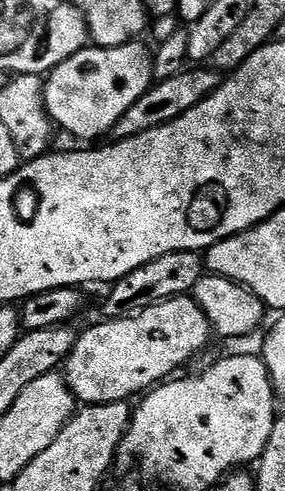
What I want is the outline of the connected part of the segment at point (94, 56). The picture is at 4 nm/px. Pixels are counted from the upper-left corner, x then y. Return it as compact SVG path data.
M135 40L123 46L94 46L76 52L64 64L60 64L55 70L51 70L44 82L42 91L45 102L46 114L51 123L60 131L71 134L74 138L102 138L109 135L113 127L144 96L144 92L150 89L154 78L152 54L142 47L141 41Z

